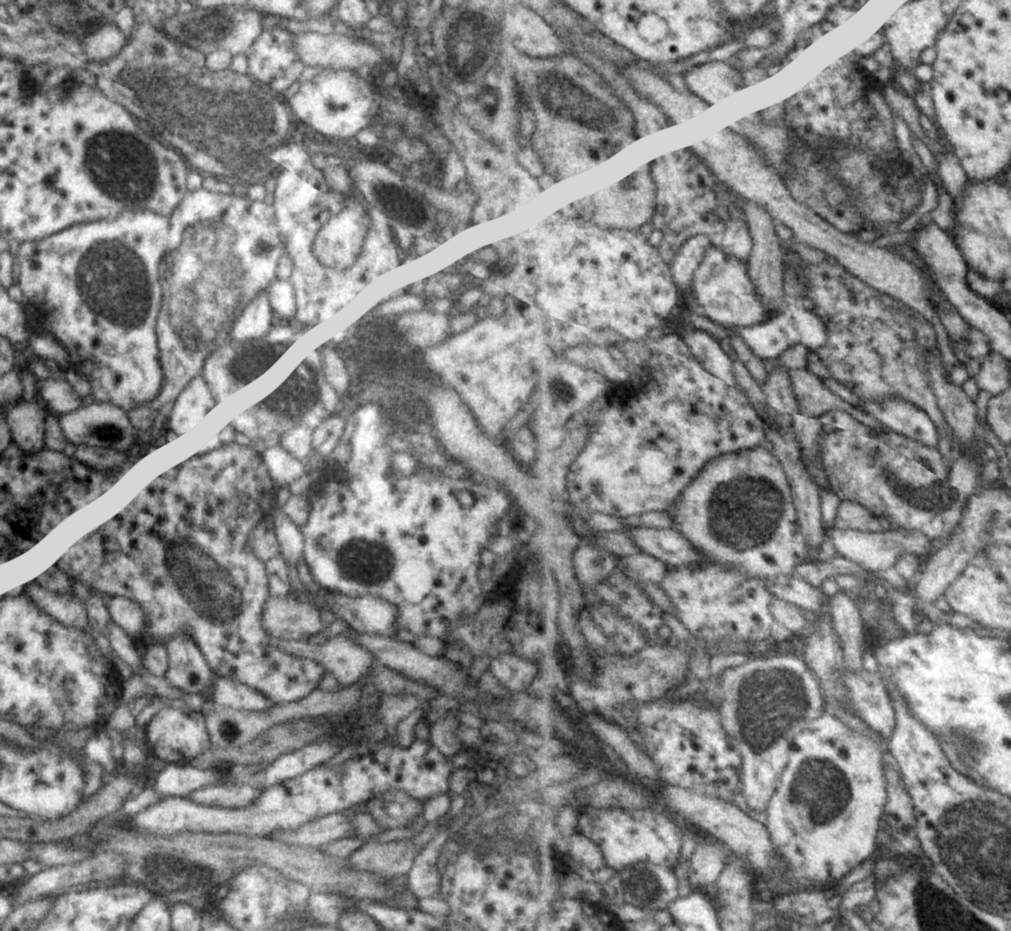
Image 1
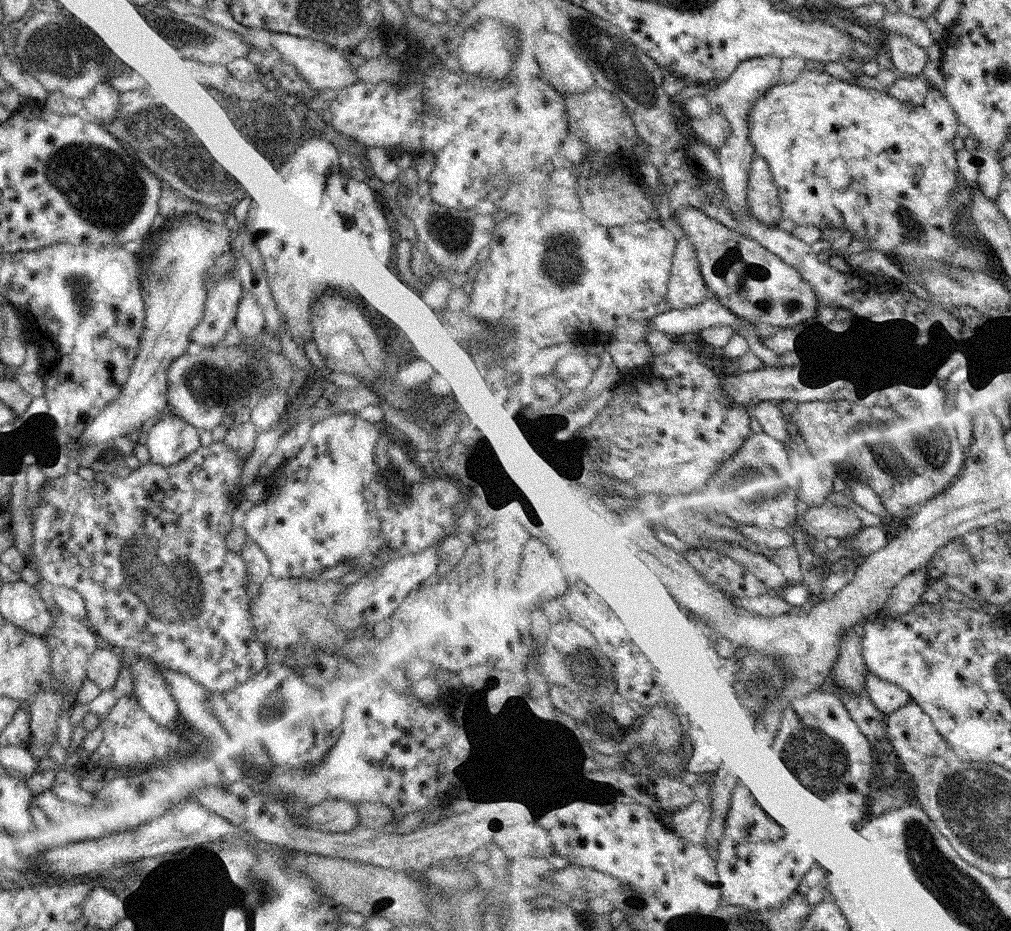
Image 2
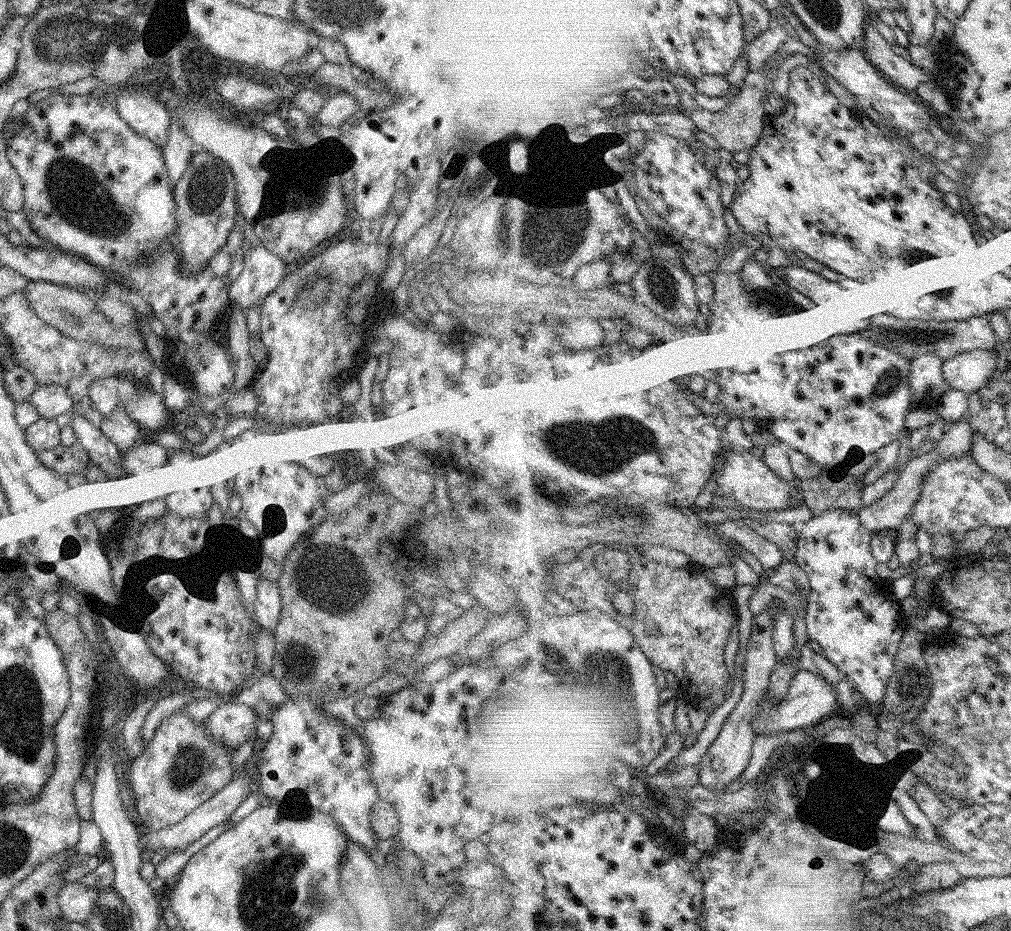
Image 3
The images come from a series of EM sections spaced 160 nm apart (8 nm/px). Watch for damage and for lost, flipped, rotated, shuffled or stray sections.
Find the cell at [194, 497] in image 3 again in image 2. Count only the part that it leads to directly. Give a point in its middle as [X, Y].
[172, 438]

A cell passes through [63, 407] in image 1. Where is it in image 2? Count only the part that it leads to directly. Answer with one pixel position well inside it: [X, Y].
[16, 399]

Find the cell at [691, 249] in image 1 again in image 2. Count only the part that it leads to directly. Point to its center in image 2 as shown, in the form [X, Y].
[688, 288]

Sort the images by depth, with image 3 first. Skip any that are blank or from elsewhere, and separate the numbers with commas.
3, 2, 1

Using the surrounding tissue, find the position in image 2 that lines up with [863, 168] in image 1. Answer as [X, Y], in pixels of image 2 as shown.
[876, 156]

